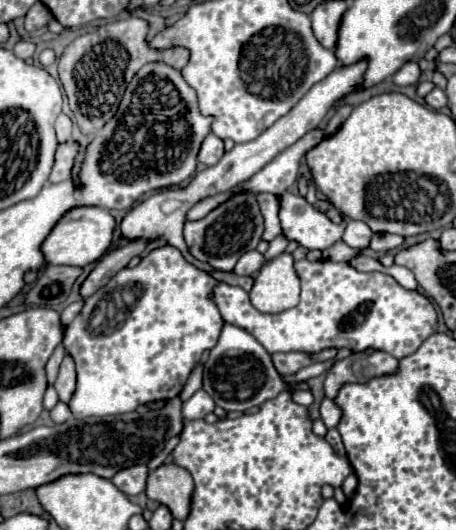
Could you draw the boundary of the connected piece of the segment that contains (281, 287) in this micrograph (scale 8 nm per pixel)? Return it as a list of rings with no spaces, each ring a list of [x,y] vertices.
[[[288,253],[266,261],[250,291],[252,305],[262,313],[282,313],[298,305],[300,281],[294,273],[294,259]]]

